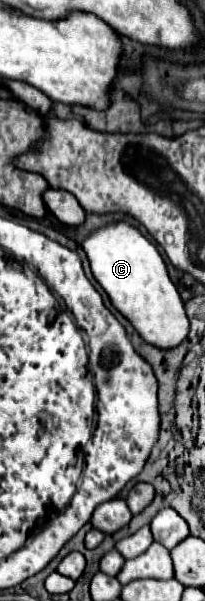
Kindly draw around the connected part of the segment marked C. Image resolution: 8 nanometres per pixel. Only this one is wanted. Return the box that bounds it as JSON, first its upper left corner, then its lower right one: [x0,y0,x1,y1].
[83,221,189,349]

